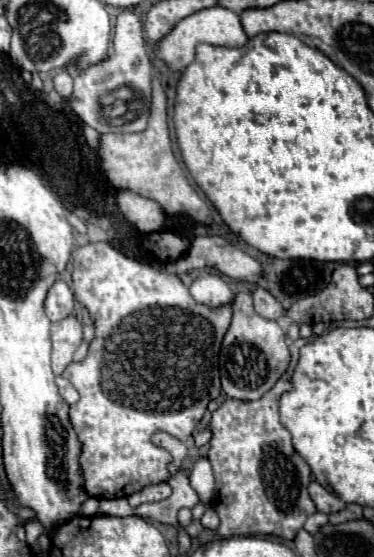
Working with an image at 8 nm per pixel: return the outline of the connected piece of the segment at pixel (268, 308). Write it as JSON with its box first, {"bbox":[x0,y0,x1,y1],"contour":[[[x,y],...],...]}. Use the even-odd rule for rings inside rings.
{"bbox":[252,287,284,319],"contour":[[[258,287],[254,293],[252,293],[252,297],[254,297],[254,309],[256,309],[256,313],[260,315],[260,317],[264,317],[264,319],[280,319],[282,315],[284,315],[284,307],[272,297],[272,293],[268,293],[266,289],[262,289],[262,287]]]}

